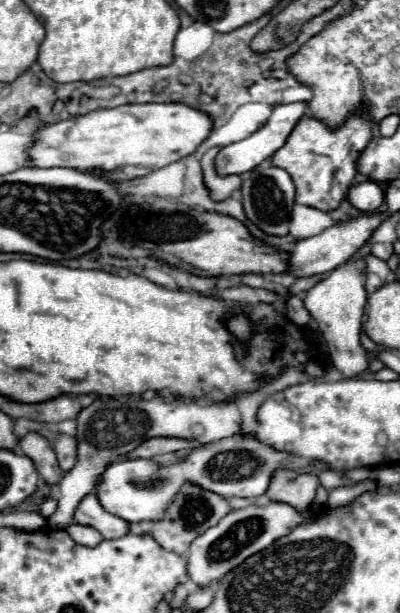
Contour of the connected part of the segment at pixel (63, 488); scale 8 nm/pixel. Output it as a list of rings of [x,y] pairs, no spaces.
[[[154,396],[152,400],[144,398],[110,398],[110,400],[94,400],[88,408],[84,408],[78,418],[78,462],[76,466],[64,474],[60,480],[60,494],[58,494],[58,510],[48,518],[48,526],[52,528],[66,528],[72,524],[74,510],[78,508],[80,500],[90,494],[104,472],[104,468],[110,464],[112,458],[122,456],[140,442],[154,438],[154,436],[164,436],[164,438],[184,438],[184,440],[194,440],[190,426],[192,424],[202,424],[202,444],[210,444],[228,436],[234,436],[240,432],[240,412],[230,400],[228,404],[208,404],[200,406],[196,402],[182,404],[178,400],[174,402],[164,402],[162,398]]]

